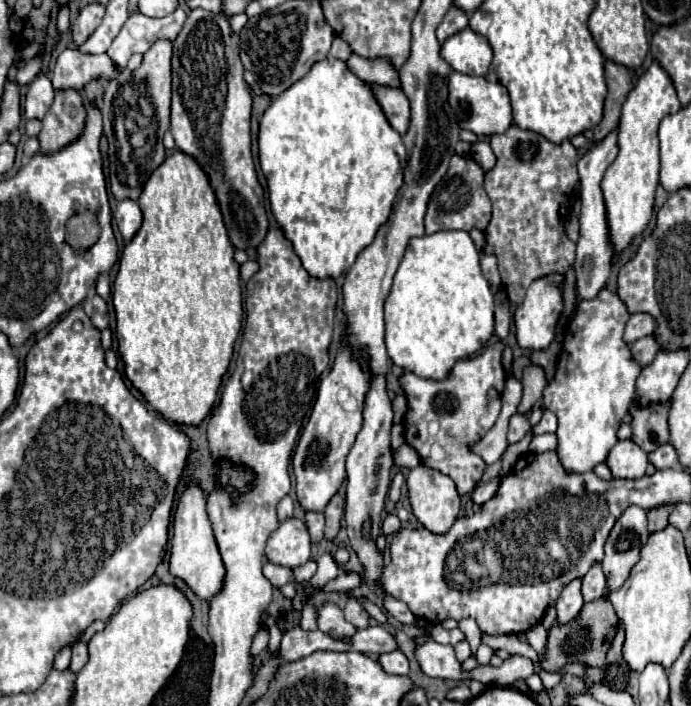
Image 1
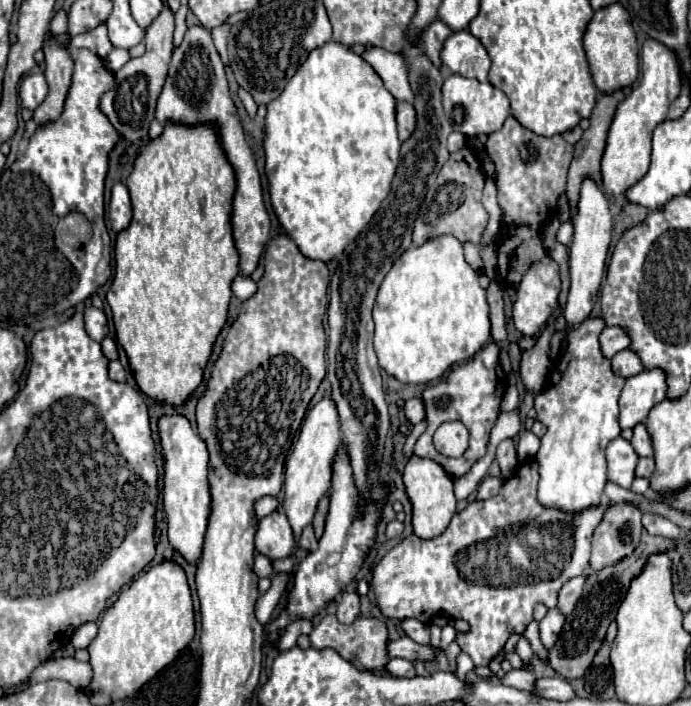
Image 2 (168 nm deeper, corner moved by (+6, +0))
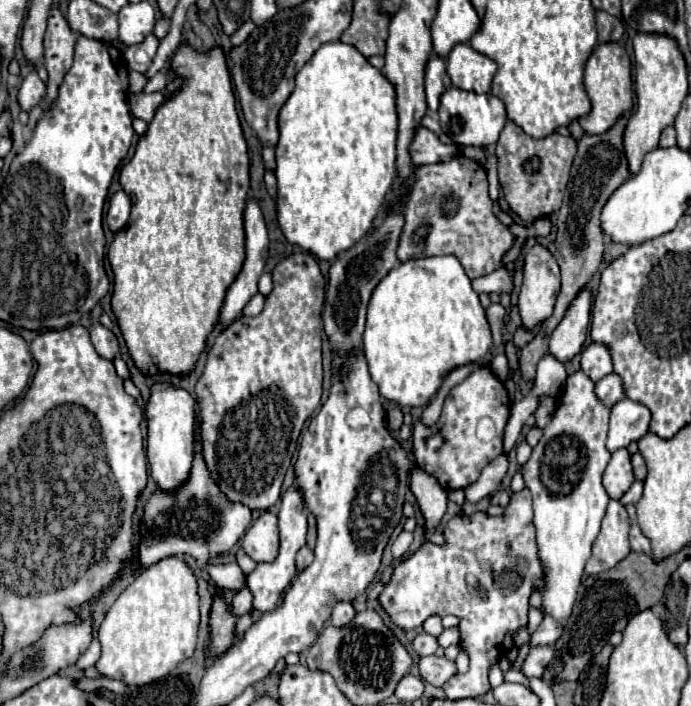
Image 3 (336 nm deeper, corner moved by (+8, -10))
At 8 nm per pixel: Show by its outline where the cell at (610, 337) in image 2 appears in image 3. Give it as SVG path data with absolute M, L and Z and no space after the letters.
M591 343L583 353L581 353L581 371L585 371L585 375L589 375L589 379L599 381L605 375L609 375L613 371L611 365L611 357L605 345L599 343Z

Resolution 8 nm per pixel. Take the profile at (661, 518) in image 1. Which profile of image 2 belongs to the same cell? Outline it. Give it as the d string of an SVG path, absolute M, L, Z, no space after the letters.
M643 529L641 543L633 551L633 555L625 557L617 565L605 567L605 569L595 571L595 573L591 573L587 577L583 597L579 599L579 603L575 605L575 609L567 615L567 627L565 627L567 633L563 633L559 637L559 641L549 649L549 661L551 661L551 667L557 673L561 673L569 681L585 675L585 671L589 669L595 653L599 651L599 647L601 647L601 643L605 639L605 633L607 633L609 623L615 619L617 607L619 607L619 603L623 599L623 591L627 591L627 587L629 587L629 581L643 569L643 565L645 565L645 561L647 561L647 557L651 553L667 551L671 545L673 545L671 539L655 537L655 535L647 533L647 529Z

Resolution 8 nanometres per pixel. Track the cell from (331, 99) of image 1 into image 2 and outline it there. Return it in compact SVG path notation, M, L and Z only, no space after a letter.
M335 41L311 51L283 93L267 103L263 149L269 197L279 223L305 257L329 263L341 255L369 225L383 197L391 191L401 147L395 125L395 105L395 97L383 87L383 81L371 65Z

